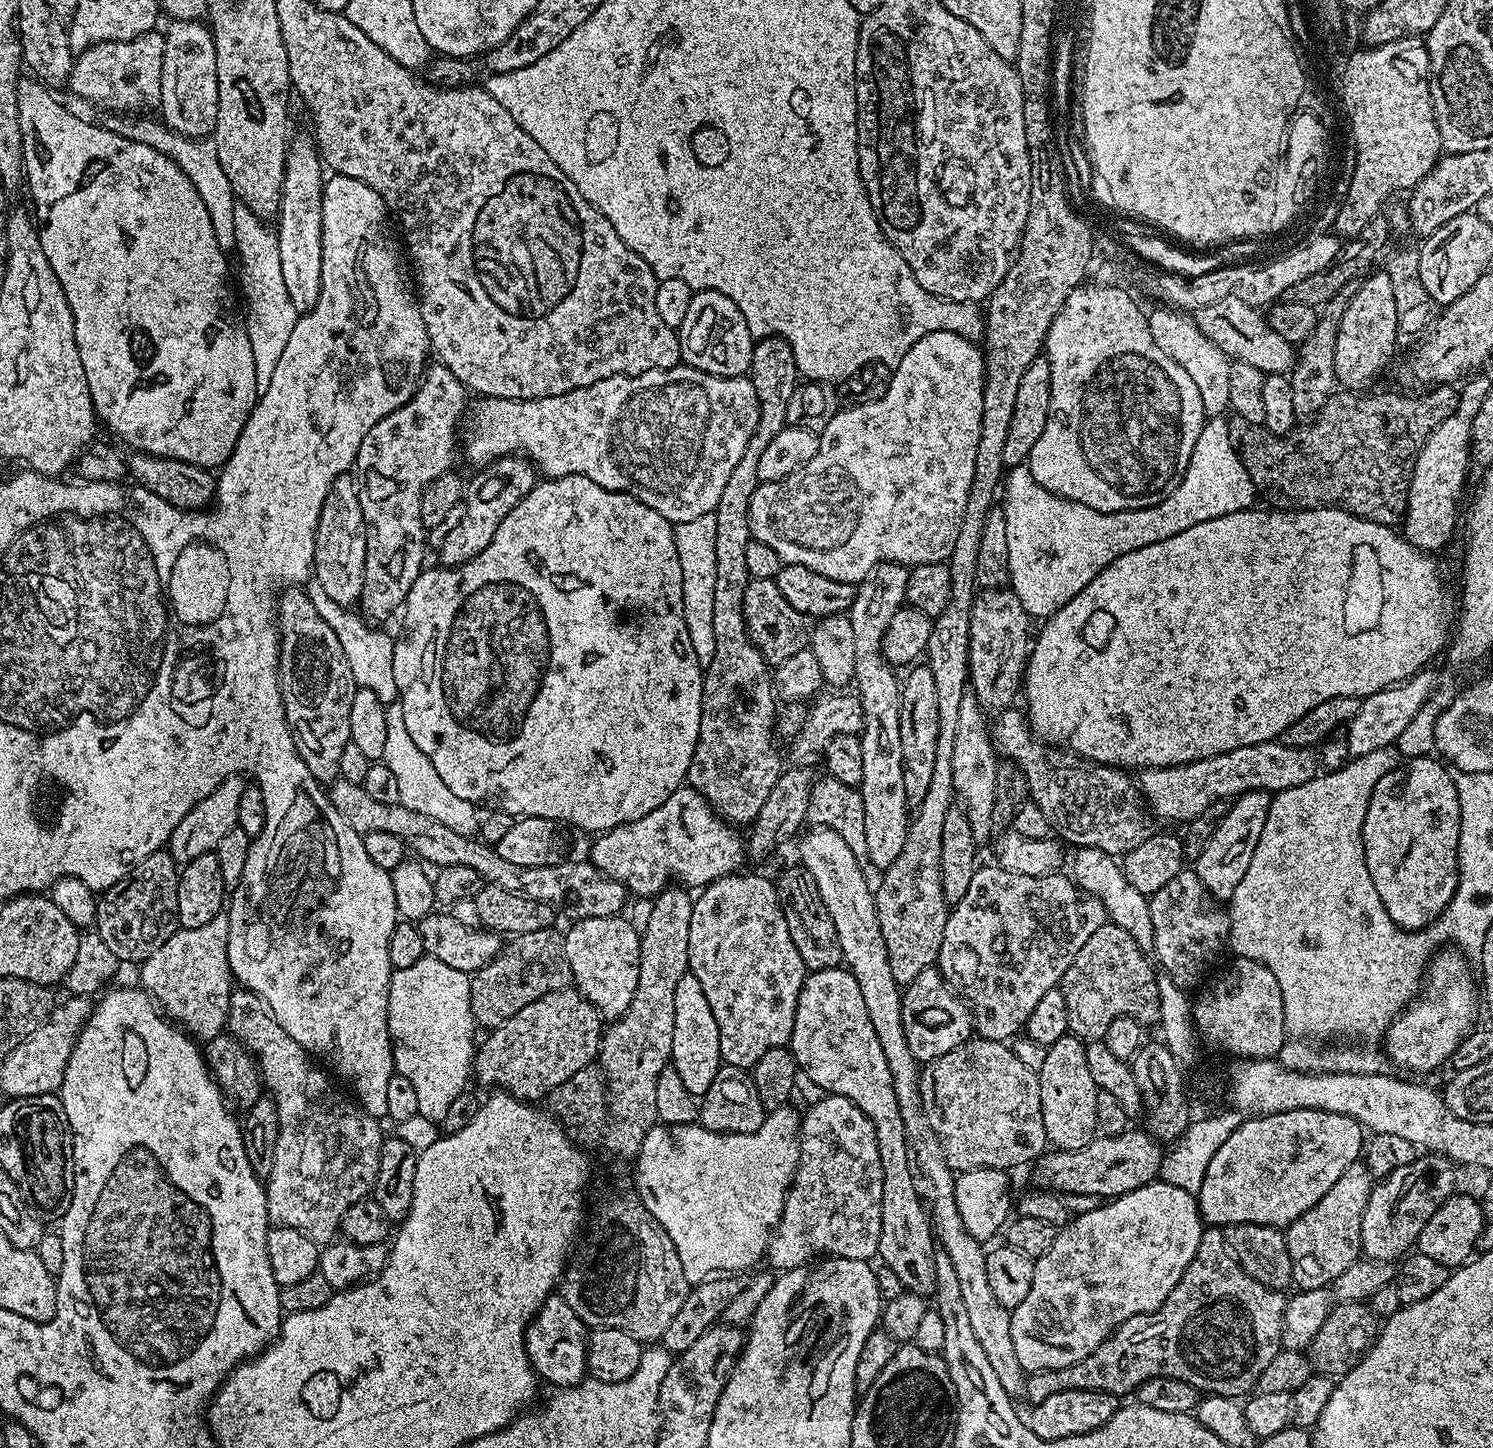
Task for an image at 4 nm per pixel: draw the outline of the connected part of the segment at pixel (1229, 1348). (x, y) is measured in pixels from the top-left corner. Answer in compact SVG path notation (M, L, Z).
M1205 1227L1196 1257L1158 1310L1138 1314L1119 1324L1115 1332L1102 1342L1102 1346L1098 1346L1094 1354L1082 1358L1082 1362L1031 1373L1027 1377L1027 1403L1034 1405L1043 1402L1053 1394L1062 1394L1062 1390L1094 1390L1123 1398L1127 1392L1128 1395L1135 1393L1142 1382L1159 1376L1182 1378L1182 1382L1190 1382L1190 1386L1200 1389L1204 1394L1247 1397L1255 1389L1262 1370L1282 1349L1280 1335L1285 1303L1283 1291L1262 1286L1262 1282L1246 1274L1244 1267L1236 1260L1223 1227Z

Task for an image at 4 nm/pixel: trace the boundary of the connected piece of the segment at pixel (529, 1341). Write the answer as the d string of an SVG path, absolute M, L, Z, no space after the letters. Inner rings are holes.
M553 1294L546 1297L542 1306L536 1311L536 1317L529 1322L524 1331L524 1345L532 1369L537 1377L557 1388L573 1388L575 1384L585 1379L588 1370L588 1338L589 1329L570 1310L564 1297Z

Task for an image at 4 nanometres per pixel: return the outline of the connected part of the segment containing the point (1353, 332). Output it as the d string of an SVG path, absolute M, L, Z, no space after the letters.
M1378 270L1373 276L1368 276L1364 281L1359 281L1357 287L1348 300L1346 310L1342 314L1342 322L1338 326L1338 338L1334 346L1334 370L1337 381L1348 390L1368 390L1372 383L1383 374L1392 360L1392 355L1398 352L1396 331L1398 330L1398 313L1394 304L1393 286L1389 275L1384 270Z

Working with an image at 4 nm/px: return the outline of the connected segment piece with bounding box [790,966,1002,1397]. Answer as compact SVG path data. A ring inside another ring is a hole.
M839 967L820 968L817 972L809 971L805 975L804 985L798 994L794 1030L790 1041L796 1067L803 1075L804 1072L808 1075L810 1083L821 1088L821 1093L850 1098L850 1102L854 1102L854 1106L858 1106L858 1110L862 1110L862 1114L866 1114L866 1118L870 1118L874 1126L878 1138L878 1158L882 1158L882 1234L878 1256L883 1264L894 1270L894 1274L898 1274L902 1286L909 1292L928 1294L936 1284L934 1308L942 1314L942 1322L946 1326L946 1342L942 1357L950 1372L955 1396L960 1395L960 1388L1002 1388L991 1363L986 1359L986 1353L982 1351L982 1345L978 1338L974 1338L970 1317L966 1315L966 1305L962 1302L962 1289L958 1282L958 1273L954 1270L954 1262L950 1262L945 1252L938 1251L929 1209L922 1199L921 1189L920 1192L916 1189L918 1176L910 1159L910 1141L902 1122L902 1110L898 1110L898 1098L894 1094L894 1078L890 1078L890 1066L886 1062L886 1054L882 1054L878 1034L874 1034L874 1026L870 1026L870 1014L866 1014L862 990L858 990L858 982L847 967Z

